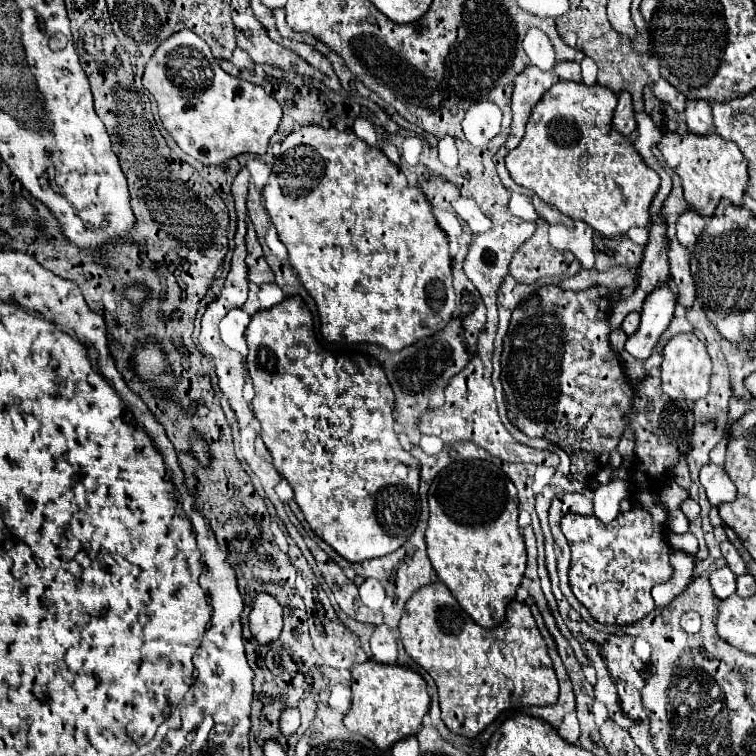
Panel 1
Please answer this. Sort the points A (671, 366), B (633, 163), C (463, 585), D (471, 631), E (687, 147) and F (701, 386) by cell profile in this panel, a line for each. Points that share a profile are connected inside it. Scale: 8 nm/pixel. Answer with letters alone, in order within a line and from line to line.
A F
B
C
D
E

